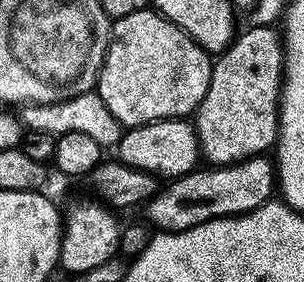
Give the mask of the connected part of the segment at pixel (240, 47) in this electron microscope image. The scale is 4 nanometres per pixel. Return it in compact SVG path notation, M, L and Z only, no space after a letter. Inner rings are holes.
M251 25L247 29L248 31L240 30L231 46L214 60L209 89L205 93L198 111L193 116L193 126L195 135L199 139L202 158L207 159L208 164L217 167L226 167L228 163L240 163L243 159L270 152L274 148L275 140L279 137L279 88L283 86L283 41L280 32L274 26L257 27Z

